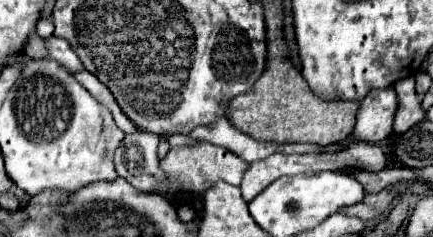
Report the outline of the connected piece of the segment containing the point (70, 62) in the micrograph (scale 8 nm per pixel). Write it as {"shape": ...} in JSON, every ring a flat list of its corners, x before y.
{"shape":[[51,35,51,37,47,39,47,43,49,43,47,47,49,47,49,55,51,55,51,59,55,59,57,63,61,63,69,73,85,71,83,65,79,63,79,57,75,55,75,51,71,51,71,47,69,47,67,41,63,41,63,39]]}

